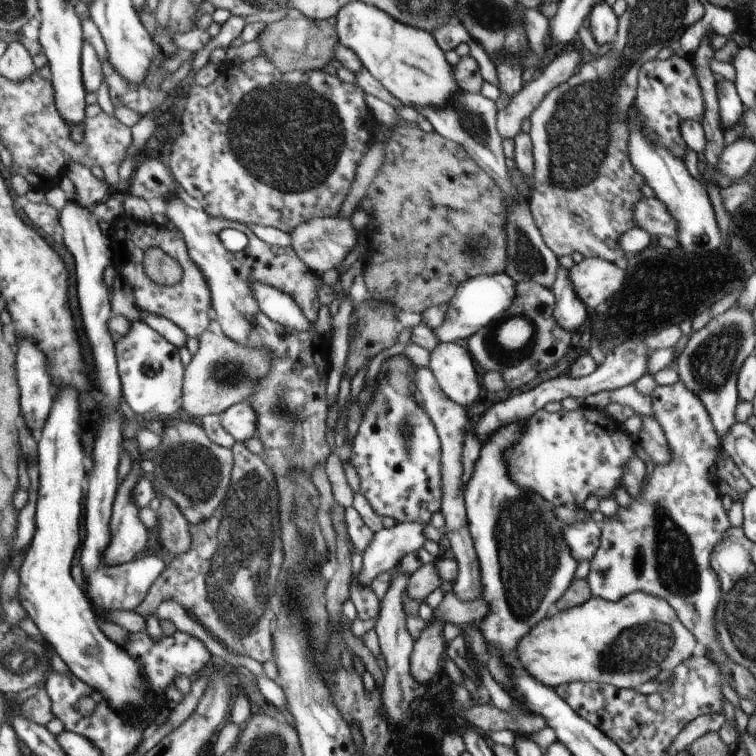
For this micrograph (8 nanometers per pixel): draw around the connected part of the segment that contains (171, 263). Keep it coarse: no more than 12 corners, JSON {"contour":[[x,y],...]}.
{"contour":[[159,247],[149,250],[144,266],[160,285],[176,285],[181,263]]}

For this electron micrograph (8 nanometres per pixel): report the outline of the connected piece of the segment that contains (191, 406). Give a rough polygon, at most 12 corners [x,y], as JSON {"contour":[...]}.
{"contour":[[209,328],[186,367],[195,420],[247,401],[270,371],[265,347]]}

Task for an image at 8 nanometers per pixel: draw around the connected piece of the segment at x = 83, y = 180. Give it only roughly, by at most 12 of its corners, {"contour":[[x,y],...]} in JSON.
{"contour":[[71,162],[67,176],[77,189],[75,200],[93,208],[106,200],[109,182],[92,169]]}

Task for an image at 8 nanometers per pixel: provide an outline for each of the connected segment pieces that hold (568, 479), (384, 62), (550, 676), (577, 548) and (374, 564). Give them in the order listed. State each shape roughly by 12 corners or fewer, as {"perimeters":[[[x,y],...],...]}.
{"perimeters":[[[539,409],[509,477],[554,507],[613,497],[637,440],[605,411]],[[359,1],[335,15],[402,105],[441,109],[462,90],[431,33]],[[591,596],[517,660],[552,689],[635,689],[694,656],[670,603]],[[587,520],[562,526],[571,556],[590,561],[601,540],[599,528]],[[396,523],[373,533],[355,574],[369,585],[423,546],[425,525]]]}

